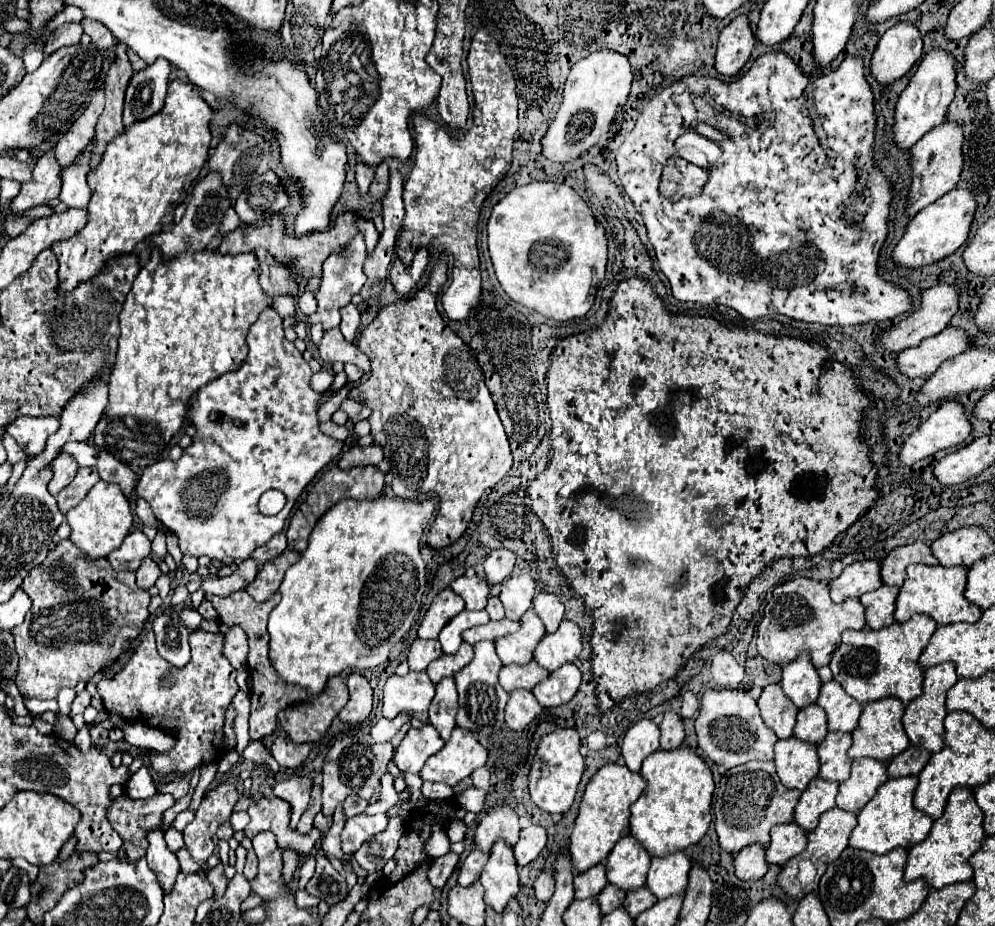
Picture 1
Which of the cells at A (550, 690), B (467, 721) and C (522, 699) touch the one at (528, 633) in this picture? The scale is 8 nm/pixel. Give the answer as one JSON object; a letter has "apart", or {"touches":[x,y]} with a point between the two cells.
{"A":"apart","B":{"touches":[497,653]},"C":"apart"}

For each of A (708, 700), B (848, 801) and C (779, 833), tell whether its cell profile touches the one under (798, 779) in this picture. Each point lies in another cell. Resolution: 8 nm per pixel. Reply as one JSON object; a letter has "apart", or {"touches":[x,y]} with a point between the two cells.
{"A":{"touches":[773,750]},"B":"apart","C":"apart"}

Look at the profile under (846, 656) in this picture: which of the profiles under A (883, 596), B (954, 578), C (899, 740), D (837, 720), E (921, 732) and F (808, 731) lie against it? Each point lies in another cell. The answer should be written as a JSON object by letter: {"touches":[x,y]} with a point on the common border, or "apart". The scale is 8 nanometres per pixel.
{"A":{"touches":[881,628]},"B":{"touches":[914,616]},"C":{"touches":[886,697]},"D":{"touches":[847,693]},"E":{"touches":[921,692]},"F":"apart"}

